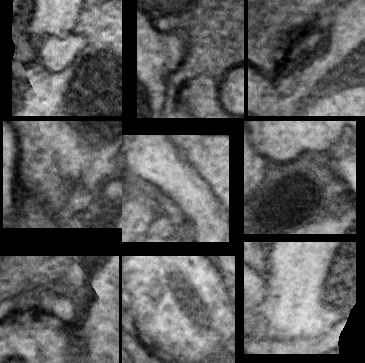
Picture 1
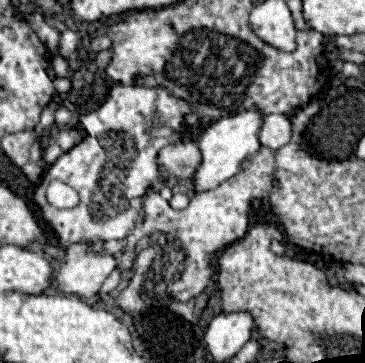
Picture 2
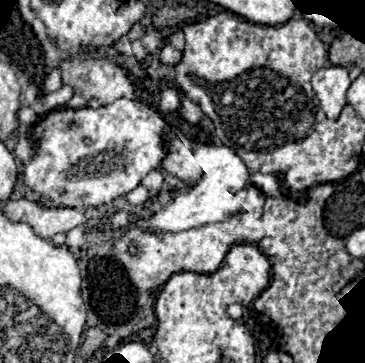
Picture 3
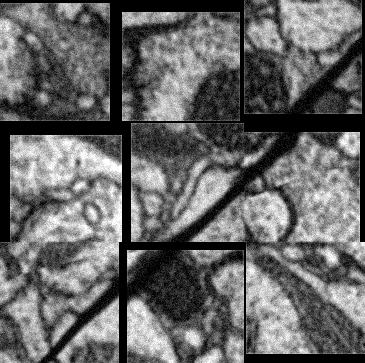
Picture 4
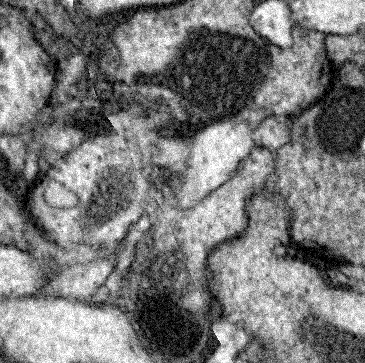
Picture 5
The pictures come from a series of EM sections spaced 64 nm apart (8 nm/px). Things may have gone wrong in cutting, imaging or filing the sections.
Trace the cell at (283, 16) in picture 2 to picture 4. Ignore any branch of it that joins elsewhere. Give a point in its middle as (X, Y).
(263, 33)

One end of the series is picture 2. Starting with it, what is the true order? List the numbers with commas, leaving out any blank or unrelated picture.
2, 5, 3, 1, 4

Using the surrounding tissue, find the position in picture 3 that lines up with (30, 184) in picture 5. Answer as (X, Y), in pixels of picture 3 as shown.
(57, 105)

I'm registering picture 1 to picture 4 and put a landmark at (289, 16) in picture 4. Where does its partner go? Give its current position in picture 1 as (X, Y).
(45, 27)

